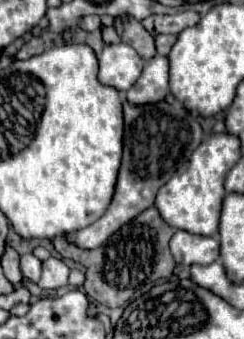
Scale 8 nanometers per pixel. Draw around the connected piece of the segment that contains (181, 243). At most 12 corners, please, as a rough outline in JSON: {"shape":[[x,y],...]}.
{"shape":[[177,231],[171,255],[177,265],[219,259],[213,237]]}

